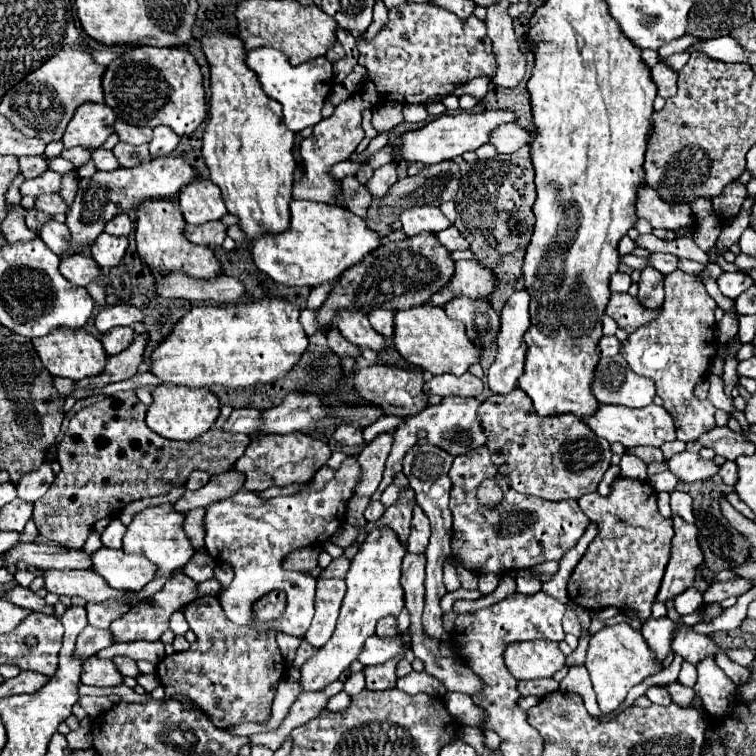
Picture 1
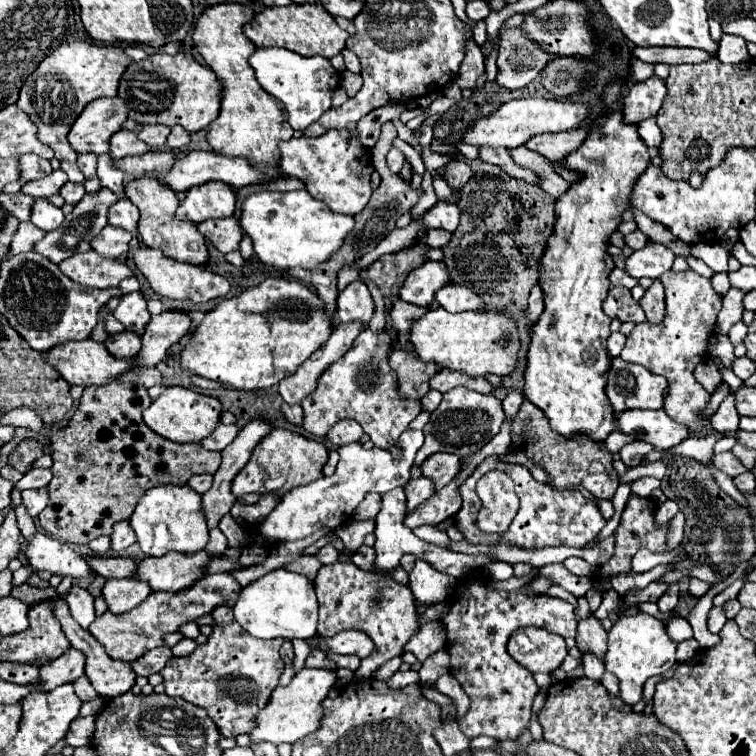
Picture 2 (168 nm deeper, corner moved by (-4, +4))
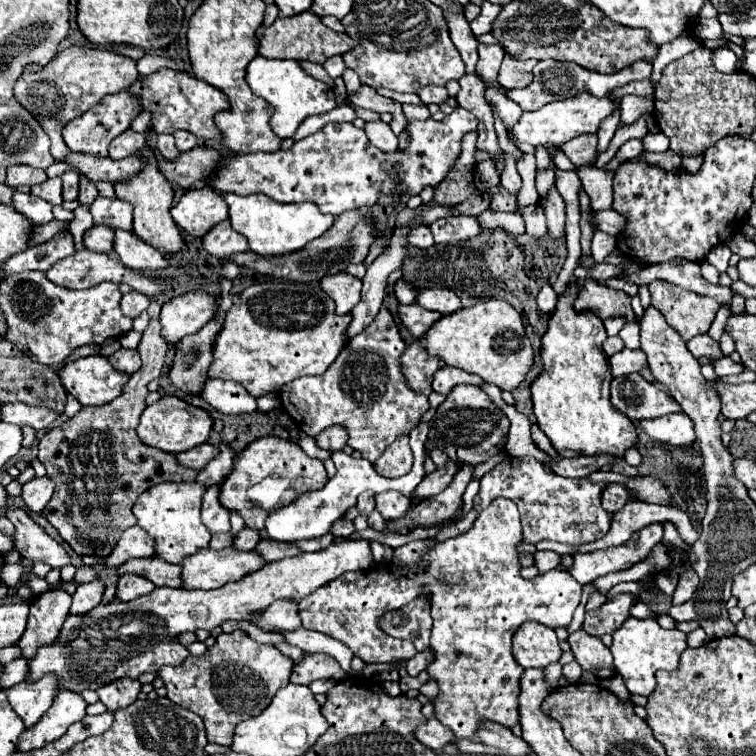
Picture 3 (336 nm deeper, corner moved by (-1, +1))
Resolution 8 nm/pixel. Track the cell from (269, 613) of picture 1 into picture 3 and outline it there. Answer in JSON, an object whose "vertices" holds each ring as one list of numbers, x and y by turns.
{"vertices":[[246,631,220,633,216,643,200,657,186,657,180,665,164,665,156,673,168,691,168,699,198,713,206,725,210,743,230,745,234,729,240,721,254,717,266,709,280,687,290,683,292,661,274,645,256,643]]}

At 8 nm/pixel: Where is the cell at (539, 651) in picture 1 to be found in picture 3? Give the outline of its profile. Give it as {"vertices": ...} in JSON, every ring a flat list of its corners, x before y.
{"vertices":[[528,621,512,637,512,655,524,669,546,667,556,663,562,655,560,643,554,629,544,627,536,621]]}

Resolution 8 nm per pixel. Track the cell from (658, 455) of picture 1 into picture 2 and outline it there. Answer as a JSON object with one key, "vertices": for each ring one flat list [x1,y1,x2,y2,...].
{"vertices":[[635,440,633,444,623,446,621,452,619,452,619,456,621,456,621,462,623,462,627,468,633,468,633,466,639,466,639,462,643,460,643,456,645,456,647,452,651,452,651,450,653,450,651,446]]}

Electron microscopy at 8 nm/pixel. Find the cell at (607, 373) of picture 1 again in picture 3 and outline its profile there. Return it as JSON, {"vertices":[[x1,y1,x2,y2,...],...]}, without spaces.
{"vertices":[[640,373,614,377,610,385,610,401,616,411,634,423,680,411,680,405,670,397,670,393,648,383]]}

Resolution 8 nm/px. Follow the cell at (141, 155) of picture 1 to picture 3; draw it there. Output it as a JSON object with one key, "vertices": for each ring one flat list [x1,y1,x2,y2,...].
{"vertices":[[126,129,110,143,110,157,112,159,124,159,128,155,136,155,138,149,144,145,146,137,142,133,136,133,132,129]]}

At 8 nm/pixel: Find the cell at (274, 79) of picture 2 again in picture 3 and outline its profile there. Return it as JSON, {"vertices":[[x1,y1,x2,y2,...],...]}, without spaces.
{"vertices":[[258,55,250,61,250,65,246,69,246,81,258,97,266,99,274,107,274,115,272,115,270,125,272,125,274,133,278,133,282,139,292,137,294,131,300,127,300,123,306,117,320,115,320,113,326,113,326,111,336,107,330,85,326,85,324,81,318,81,312,75,308,75,302,69,302,65,294,59,276,61,276,59,264,59,264,57]]}

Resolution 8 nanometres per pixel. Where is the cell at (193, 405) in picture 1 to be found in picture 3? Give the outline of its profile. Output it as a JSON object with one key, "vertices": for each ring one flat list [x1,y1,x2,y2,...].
{"vertices":[[164,395,160,401,144,409,136,431,138,431,138,437,150,447,158,447,168,453,182,453,208,441,212,431,212,417,204,409,190,407,186,401,178,399,176,395]]}

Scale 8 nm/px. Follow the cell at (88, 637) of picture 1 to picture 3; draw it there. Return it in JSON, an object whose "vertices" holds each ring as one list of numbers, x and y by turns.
{"vertices":[[46,673,38,681,22,681,4,689,4,693,24,725,30,727,48,711,54,697,60,693,60,679,54,673]]}

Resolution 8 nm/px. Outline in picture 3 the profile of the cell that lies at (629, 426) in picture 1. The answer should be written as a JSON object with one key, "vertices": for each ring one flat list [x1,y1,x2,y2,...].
{"vertices":[[672,413,656,419,642,419,640,427,644,429,644,433,648,433,654,441,660,441,660,443,682,447,696,441,692,421,686,413]]}

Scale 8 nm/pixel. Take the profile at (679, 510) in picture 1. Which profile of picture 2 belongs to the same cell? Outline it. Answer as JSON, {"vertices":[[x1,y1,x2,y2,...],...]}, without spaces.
{"vertices":[[669,500,663,502,659,508,657,508,657,514,655,514,655,522,657,526,663,526,663,524,669,524,669,516,675,516,679,508,675,504,671,504]]}

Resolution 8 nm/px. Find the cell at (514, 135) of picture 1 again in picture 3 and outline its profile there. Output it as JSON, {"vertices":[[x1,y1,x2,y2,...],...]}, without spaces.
{"vertices":[[586,133,582,137,574,137,574,141,566,141,564,145,560,145,560,149,578,167,578,165,586,165,586,163,590,163,594,159,596,141,598,139,596,139,594,133]]}

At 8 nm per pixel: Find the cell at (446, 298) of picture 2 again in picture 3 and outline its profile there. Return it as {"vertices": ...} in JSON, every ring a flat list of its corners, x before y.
{"vertices":[[424,289,418,293,418,303,430,311,438,311,442,315,450,315,462,309,460,297,450,289]]}

